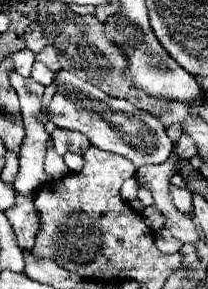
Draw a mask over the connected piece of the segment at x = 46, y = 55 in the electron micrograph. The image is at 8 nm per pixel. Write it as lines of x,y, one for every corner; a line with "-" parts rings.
45,47
45,49
37,55
37,61
45,63
53,73
61,69
61,65
59,65
59,61
57,61
57,51
55,51
55,47

